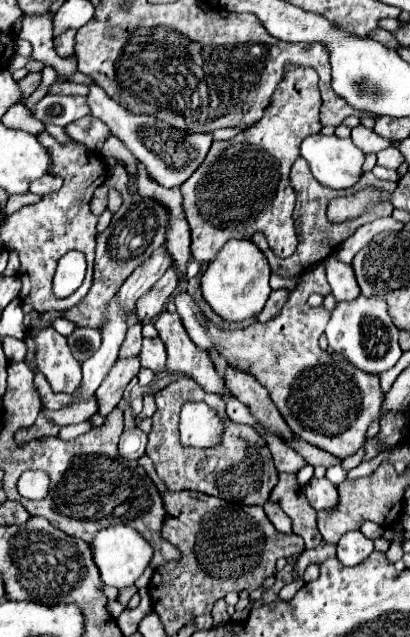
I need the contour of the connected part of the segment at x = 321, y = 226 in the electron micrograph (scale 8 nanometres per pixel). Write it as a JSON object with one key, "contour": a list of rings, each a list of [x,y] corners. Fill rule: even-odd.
{"contour":[[[298,158],[298,160],[294,162],[292,172],[290,172],[290,180],[292,180],[292,186],[294,186],[294,192],[296,192],[296,210],[294,210],[296,230],[298,230],[298,248],[296,248],[296,252],[294,252],[290,258],[278,258],[278,256],[270,250],[270,246],[268,246],[266,242],[262,242],[262,232],[256,232],[256,234],[252,236],[252,242],[266,254],[266,258],[268,258],[268,262],[270,262],[270,268],[272,268],[276,274],[284,276],[284,278],[298,276],[298,274],[306,272],[310,266],[320,264],[320,262],[326,260],[330,254],[334,254],[334,252],[338,250],[338,246],[340,246],[346,238],[350,238],[350,236],[356,232],[358,226],[362,226],[362,224],[366,224],[366,222],[372,222],[372,220],[376,220],[376,218],[380,218],[380,216],[390,216],[392,210],[394,210],[392,202],[384,200],[384,202],[374,204],[372,208],[368,208],[362,216],[358,216],[358,218],[354,218],[354,220],[346,220],[346,222],[334,224],[334,222],[330,222],[330,220],[326,218],[326,206],[330,204],[330,200],[338,198],[340,192],[322,186],[322,184],[312,176],[309,165],[306,164],[304,158]]]}

